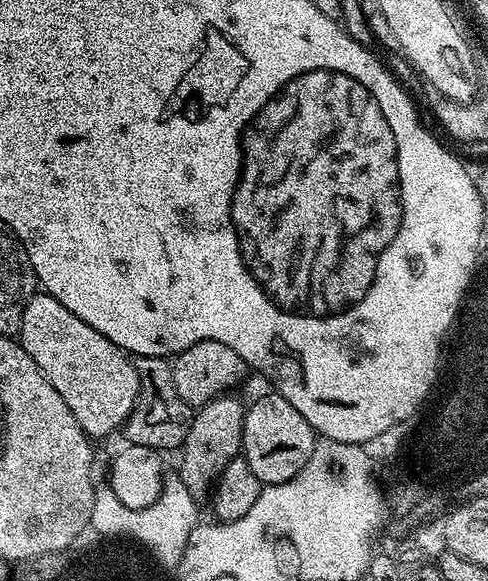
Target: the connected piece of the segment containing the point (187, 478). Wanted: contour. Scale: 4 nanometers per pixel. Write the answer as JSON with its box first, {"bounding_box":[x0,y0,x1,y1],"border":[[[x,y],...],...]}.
{"bounding_box":[178,392,245,504],"border":[[[224,392],[209,400],[192,413],[191,427],[185,436],[179,458],[178,481],[188,489],[189,496],[197,504],[212,493],[213,483],[234,458],[240,457],[243,449],[243,415],[245,402],[234,398],[234,393]]]}

